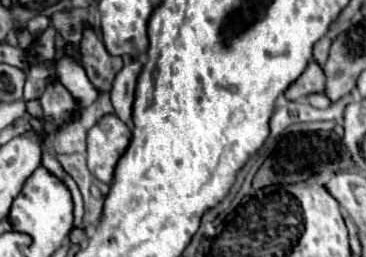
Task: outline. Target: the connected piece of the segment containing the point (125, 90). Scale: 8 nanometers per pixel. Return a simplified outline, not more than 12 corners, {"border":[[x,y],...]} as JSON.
{"border":[[130,61],[116,75],[110,101],[120,121],[132,119],[142,65]]}

